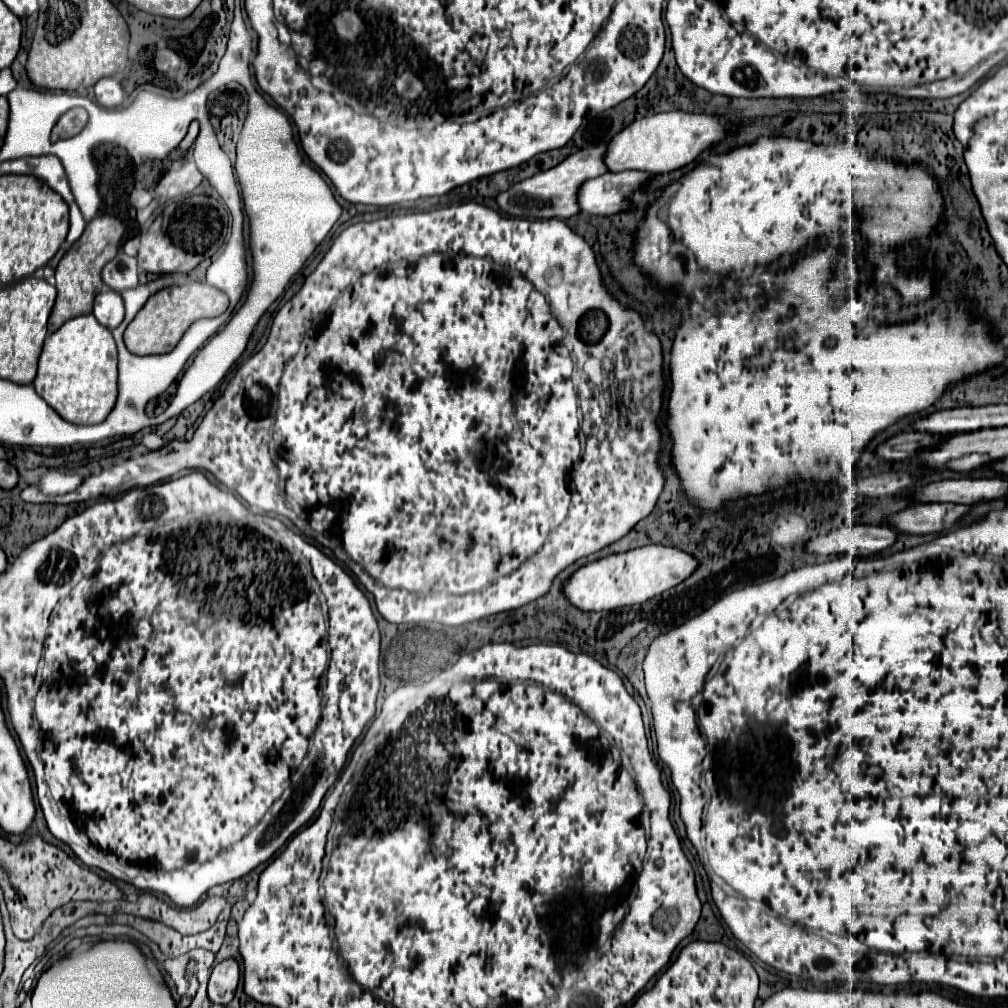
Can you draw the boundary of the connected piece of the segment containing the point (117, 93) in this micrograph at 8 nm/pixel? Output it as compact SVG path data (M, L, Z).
M114 77L100 79L100 81L94 85L94 93L96 93L96 101L98 101L102 107L118 107L118 105L124 101L122 85L120 85L120 81L116 81Z

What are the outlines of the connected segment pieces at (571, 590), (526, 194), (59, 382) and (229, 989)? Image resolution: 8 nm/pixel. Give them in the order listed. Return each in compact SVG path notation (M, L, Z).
M646 545L628 553L608 555L600 561L580 567L564 585L564 595L572 605L582 611L602 611L624 605L636 605L686 581L698 565L700 561L686 551L664 545Z
M606 145L580 149L578 153L564 159L560 165L512 185L508 191L504 191L496 197L496 203L504 213L508 213L512 217L570 219L570 217L580 213L580 207L578 207L578 189L580 189L580 185L584 181L600 177L608 171L608 167L604 165L604 153L606 153Z
M80 315L64 323L56 333L48 335L44 341L44 351L38 363L38 375L34 379L36 393L66 421L76 425L102 423L114 409L118 397L118 351L110 329L100 325L94 315Z
M224 959L218 963L210 975L208 983L208 997L214 1003L226 1005L234 999L234 991L240 981L240 965L236 959Z

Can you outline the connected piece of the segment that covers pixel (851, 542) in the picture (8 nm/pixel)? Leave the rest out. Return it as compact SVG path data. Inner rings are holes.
M854 525L832 529L828 535L810 539L808 551L822 555L852 555L870 557L896 543L896 531L886 525Z

